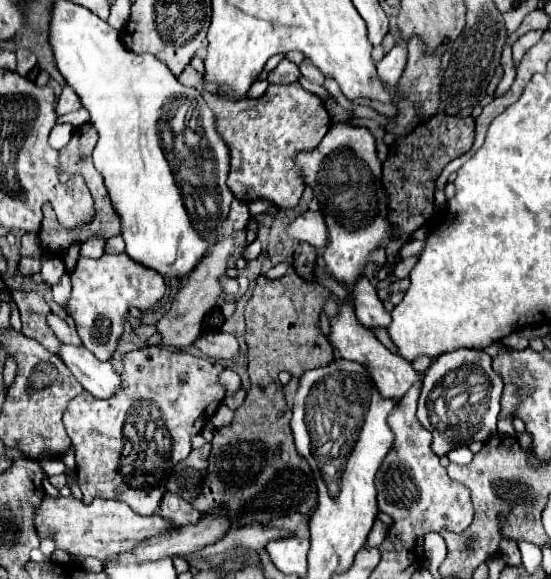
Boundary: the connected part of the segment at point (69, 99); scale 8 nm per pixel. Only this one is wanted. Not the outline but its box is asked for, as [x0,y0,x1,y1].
[54,86,80,116]

